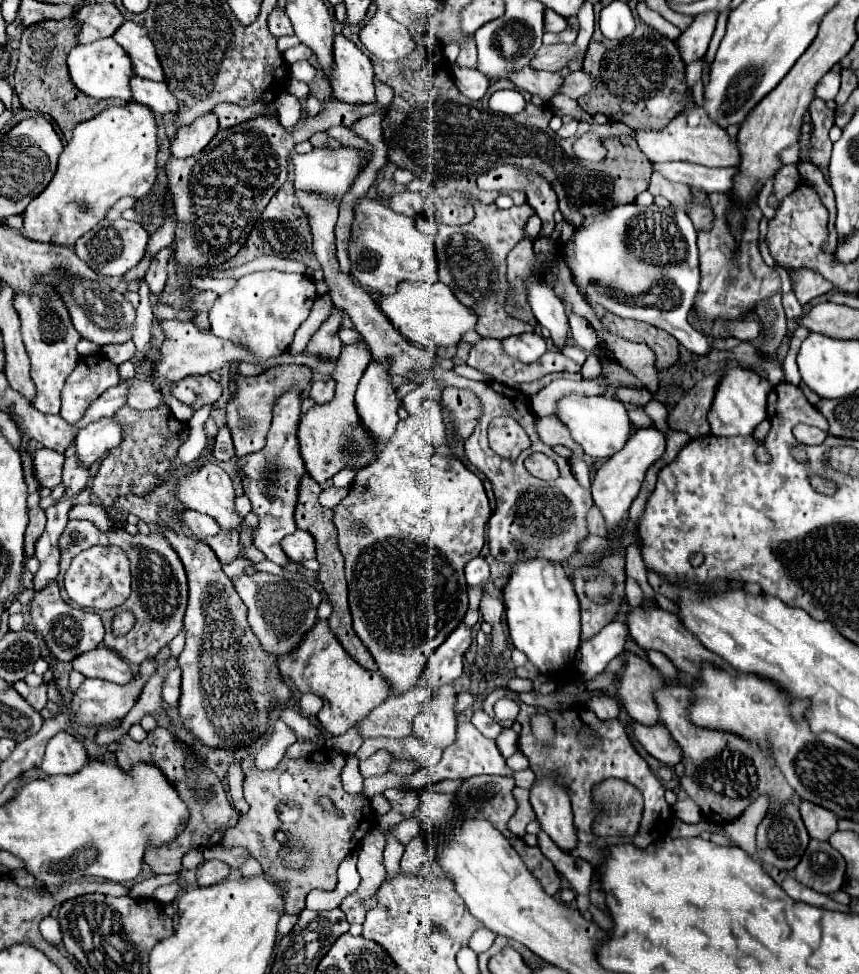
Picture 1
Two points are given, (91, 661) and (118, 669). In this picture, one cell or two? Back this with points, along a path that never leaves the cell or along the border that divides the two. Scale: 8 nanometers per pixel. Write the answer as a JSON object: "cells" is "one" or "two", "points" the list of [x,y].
{"cells":"one","points":[[112,660]]}

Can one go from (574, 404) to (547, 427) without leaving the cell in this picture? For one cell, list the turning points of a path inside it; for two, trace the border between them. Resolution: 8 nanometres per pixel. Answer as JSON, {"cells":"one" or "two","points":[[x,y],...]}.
{"cells":"two","points":[[556,416],[559,418],[559,421],[562,421],[570,429],[572,438],[580,446],[582,446],[585,452],[585,458]]}

